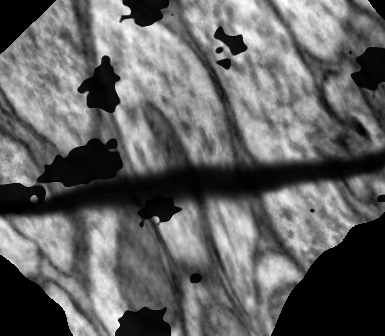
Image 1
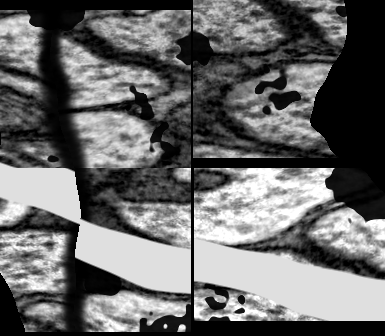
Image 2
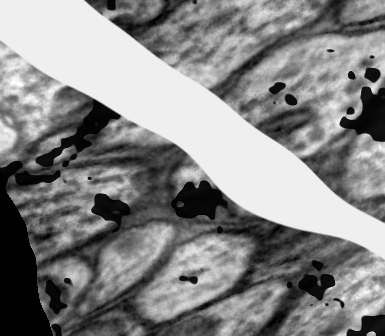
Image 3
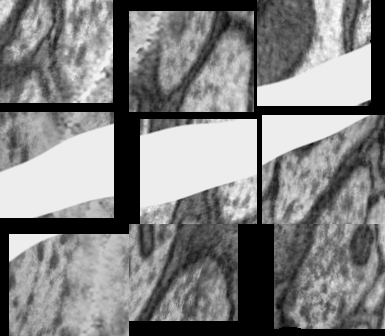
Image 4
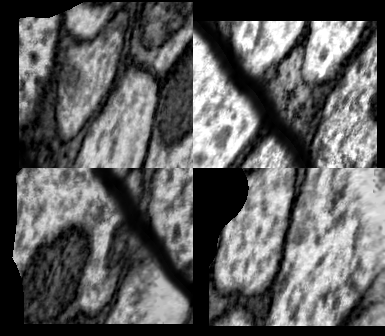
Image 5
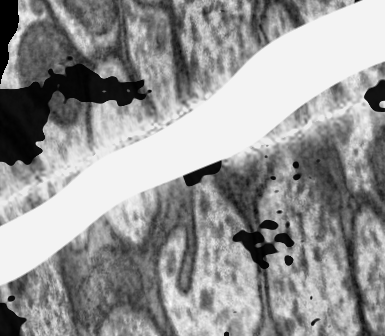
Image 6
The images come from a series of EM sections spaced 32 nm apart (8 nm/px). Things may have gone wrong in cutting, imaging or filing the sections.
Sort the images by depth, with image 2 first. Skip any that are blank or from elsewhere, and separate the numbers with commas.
2, 1, 3, 5, 4, 6

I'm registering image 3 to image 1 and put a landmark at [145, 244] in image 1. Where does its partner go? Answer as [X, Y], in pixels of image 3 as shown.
[180, 333]

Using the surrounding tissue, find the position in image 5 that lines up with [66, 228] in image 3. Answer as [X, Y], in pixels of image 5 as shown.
[32, 28]

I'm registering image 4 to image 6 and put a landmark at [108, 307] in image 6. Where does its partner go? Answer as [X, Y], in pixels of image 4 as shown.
[219, 260]

